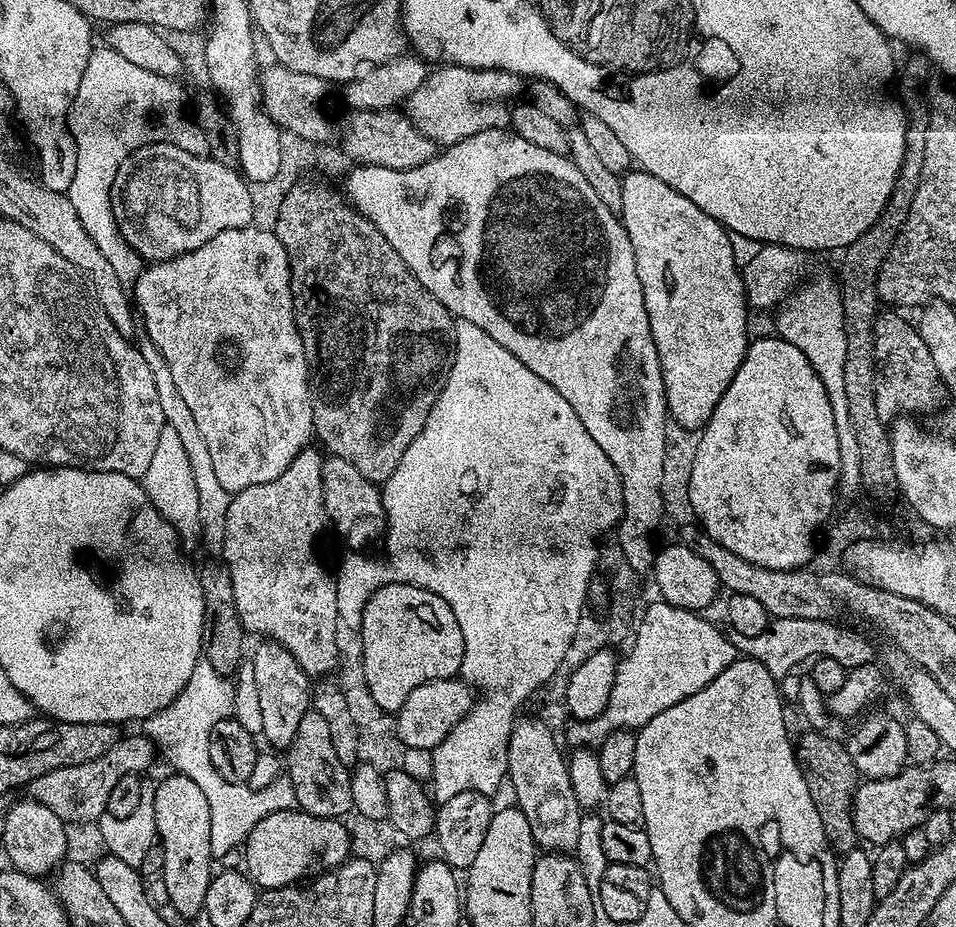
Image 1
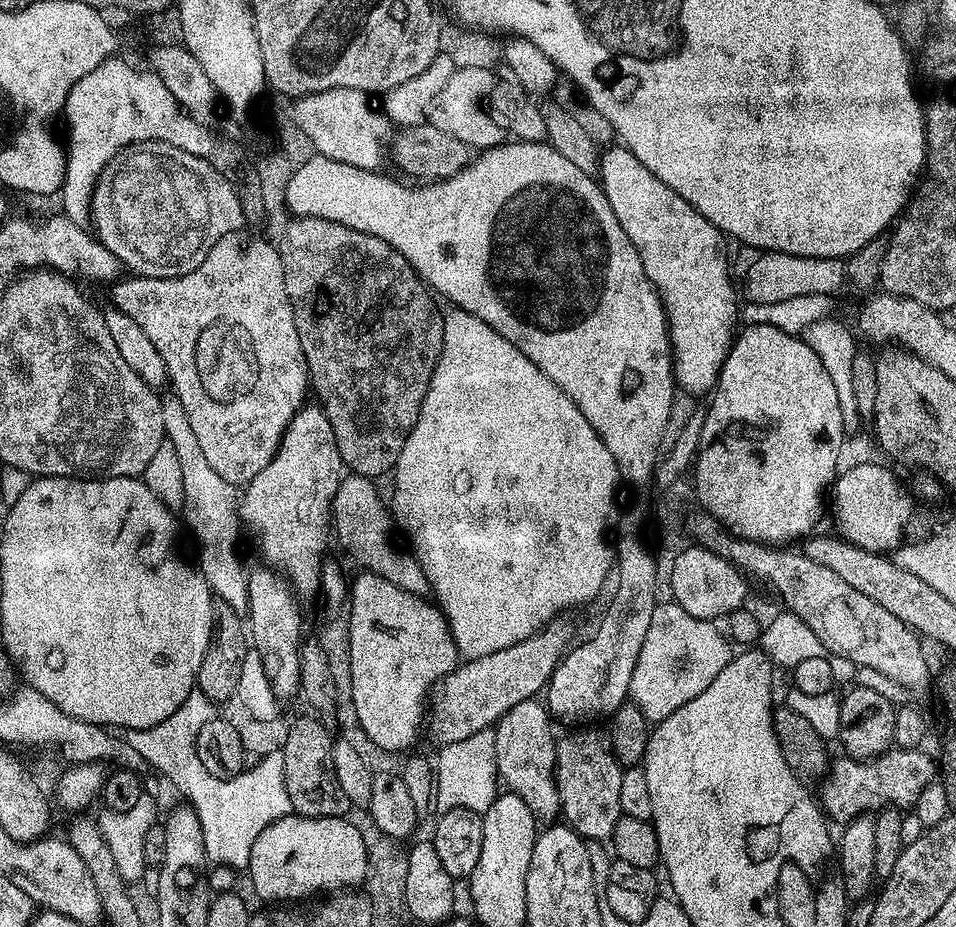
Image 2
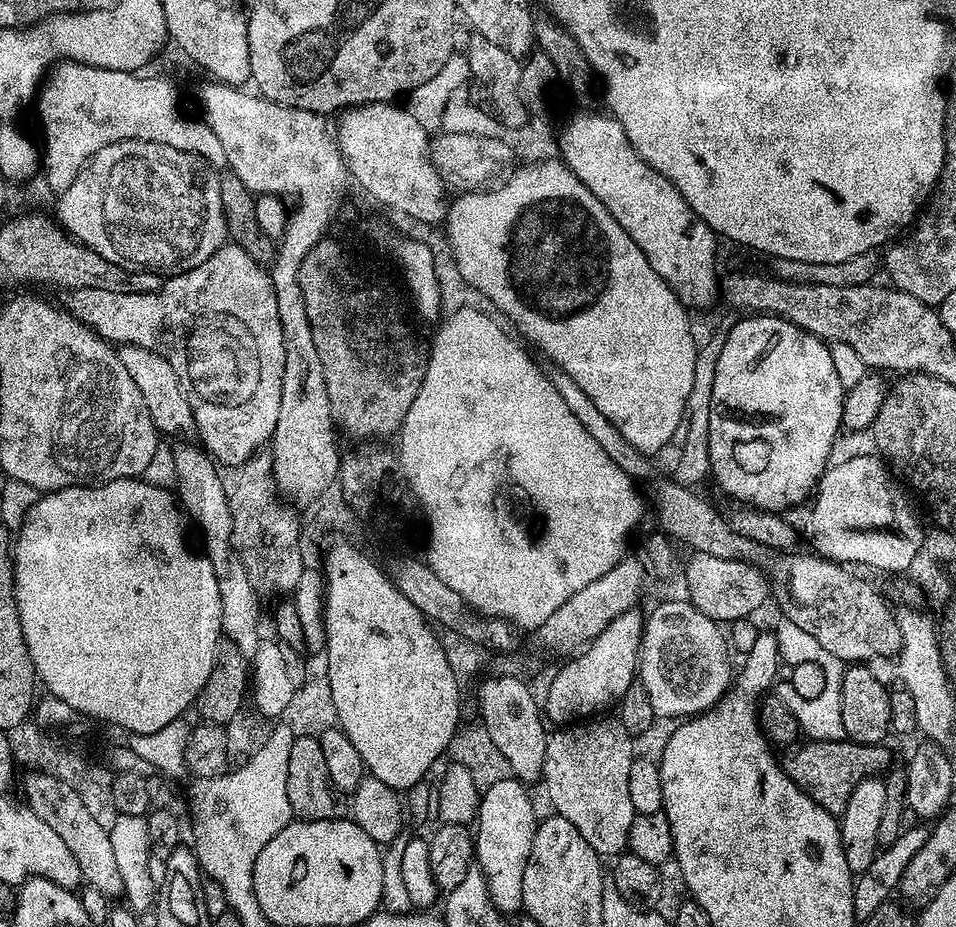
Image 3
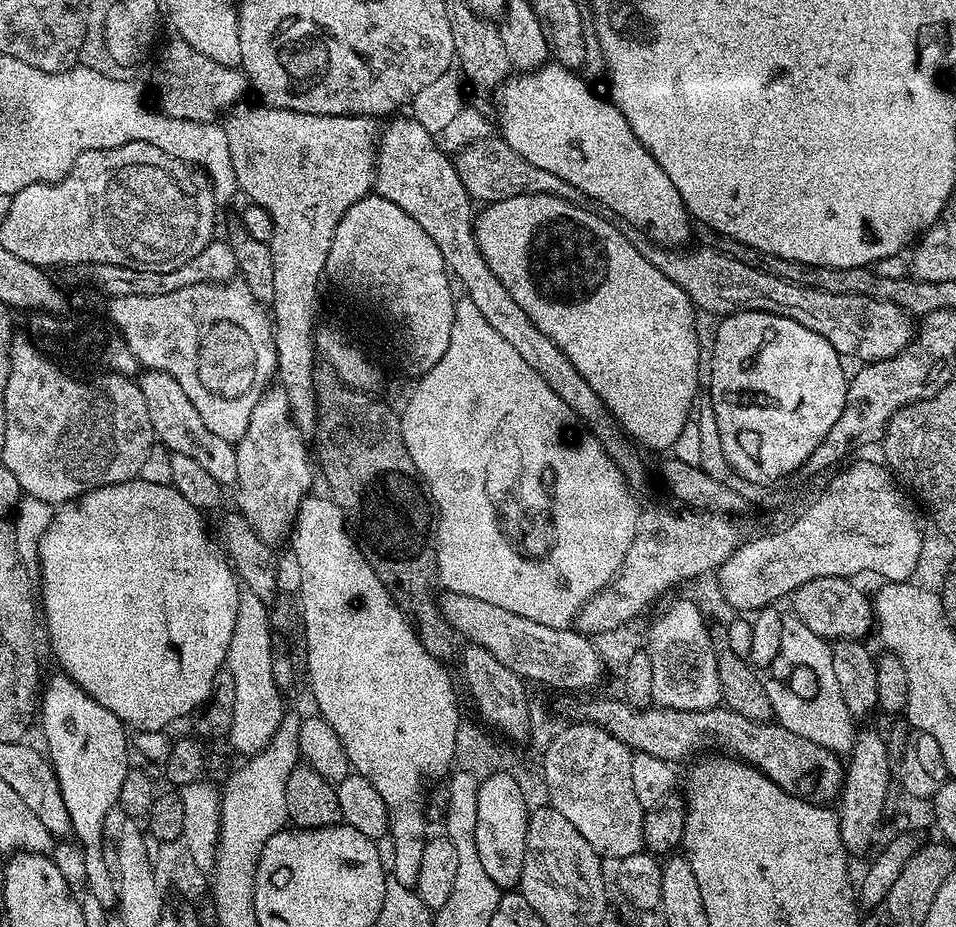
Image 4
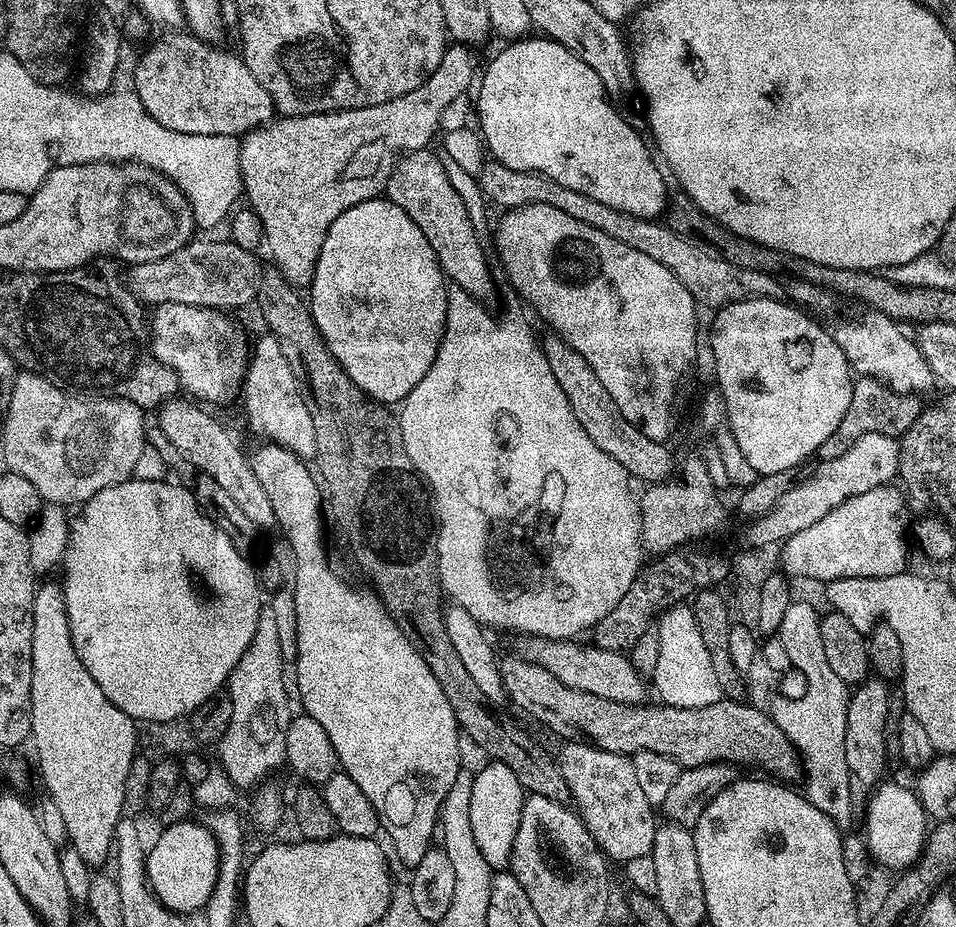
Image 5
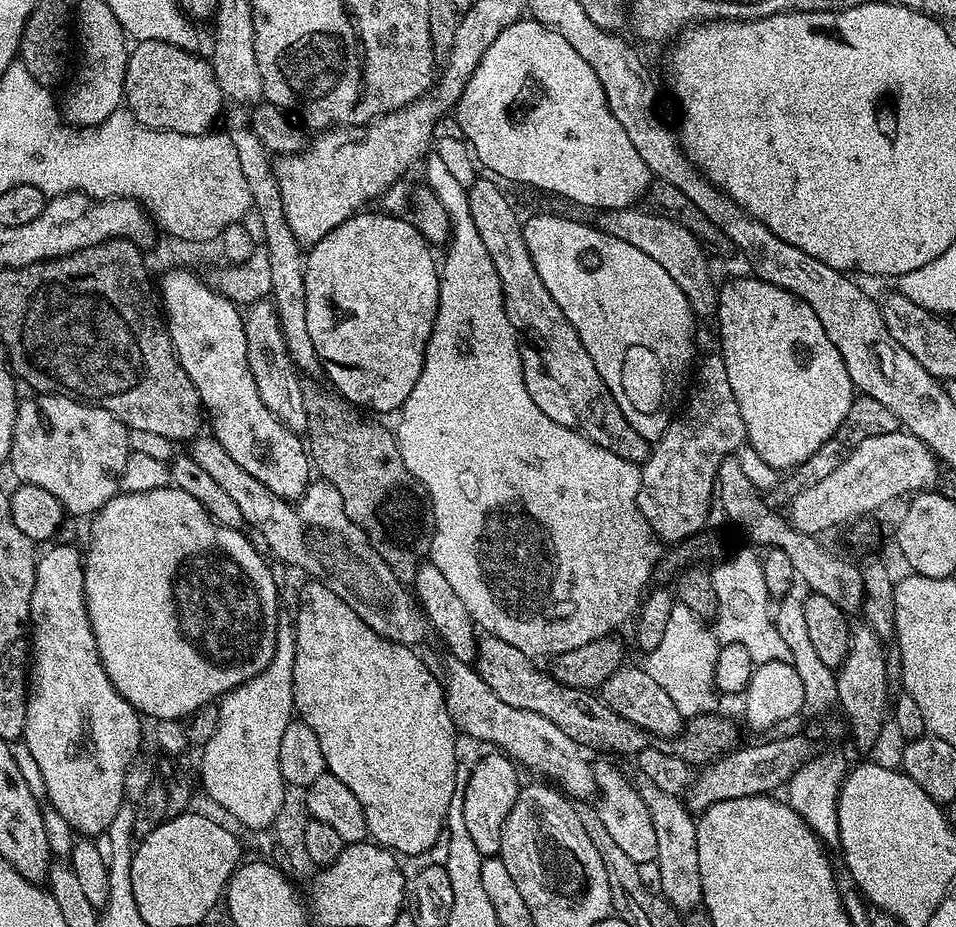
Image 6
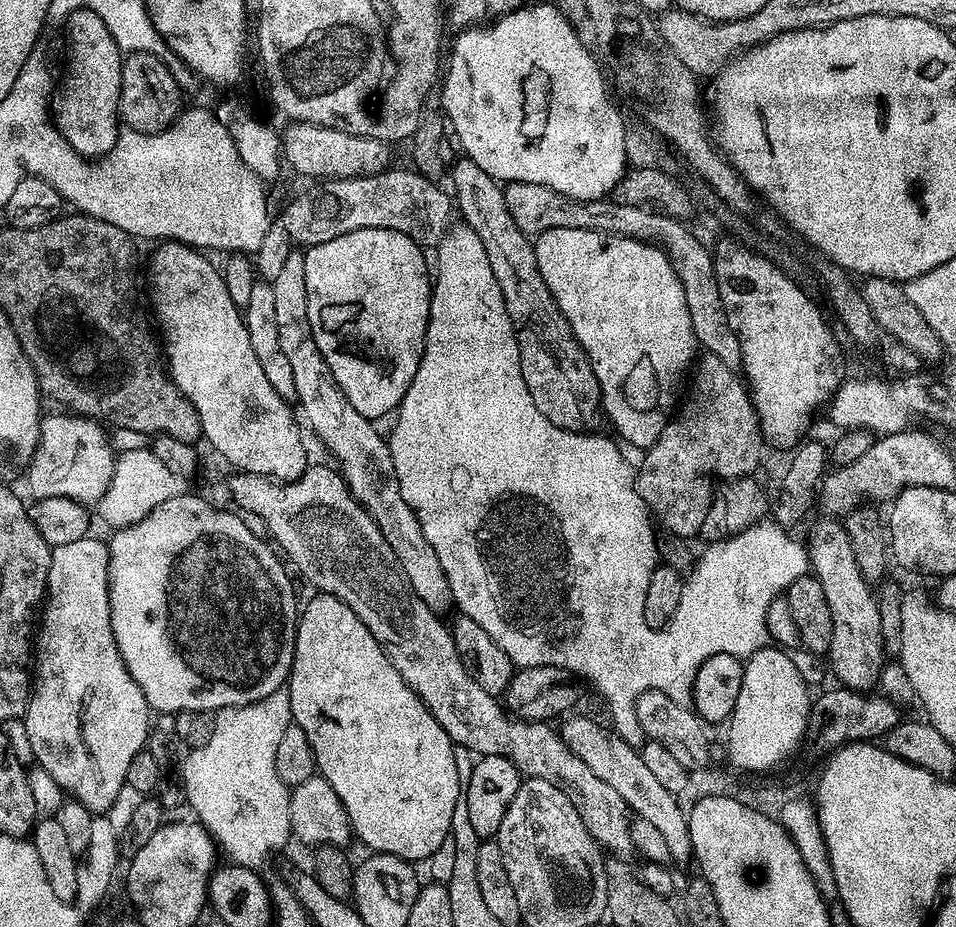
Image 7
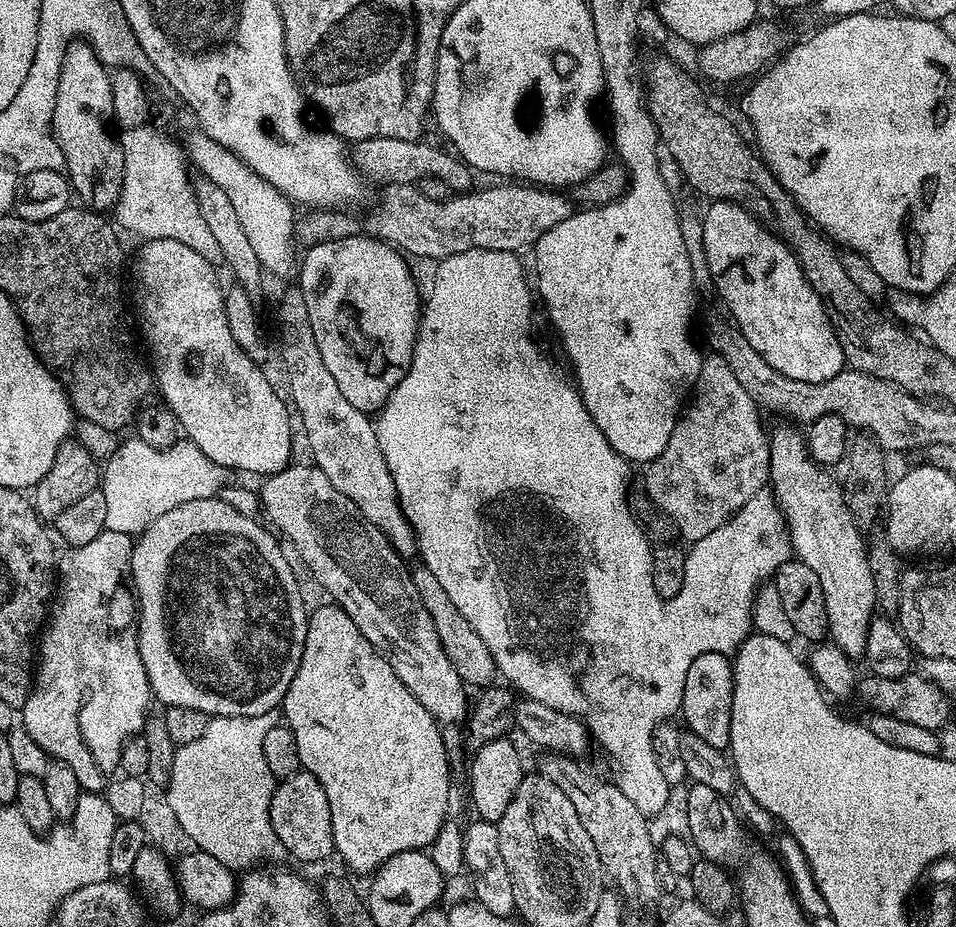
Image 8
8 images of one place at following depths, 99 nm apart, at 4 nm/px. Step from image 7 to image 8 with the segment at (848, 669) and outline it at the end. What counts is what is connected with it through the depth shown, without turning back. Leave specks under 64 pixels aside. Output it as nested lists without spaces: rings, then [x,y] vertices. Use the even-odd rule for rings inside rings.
[[[784,422],[781,428],[771,429],[768,437],[770,487],[787,524],[788,537],[791,540],[795,559],[810,566],[819,579],[819,585],[822,586],[828,619],[827,635],[831,643],[837,644],[846,655],[860,658],[866,650],[867,631],[870,630],[872,619],[878,612],[874,577],[868,561],[869,545],[864,542],[865,533],[856,524],[847,508],[846,498],[843,496],[839,482],[827,467],[821,467],[811,459],[805,437],[805,433],[799,427],[788,422]]]

